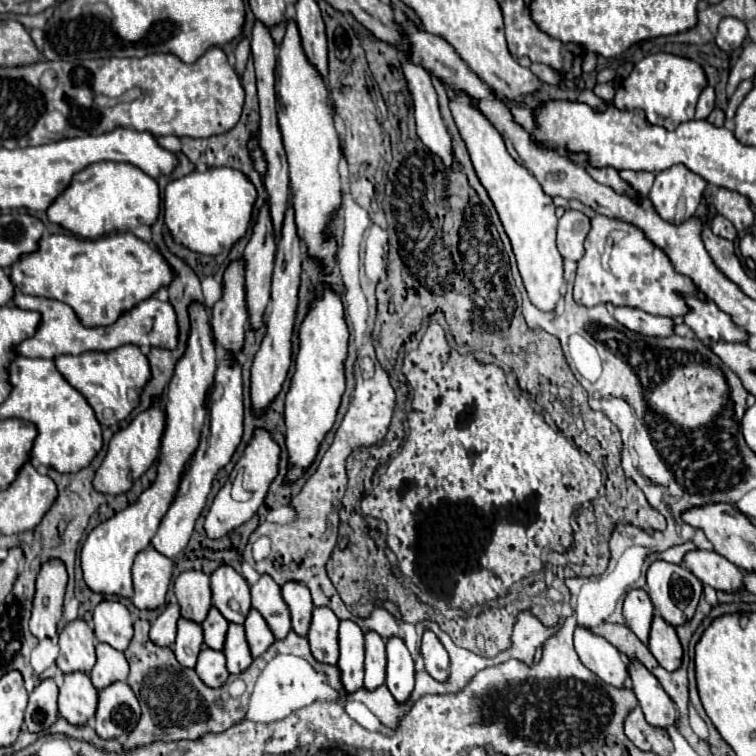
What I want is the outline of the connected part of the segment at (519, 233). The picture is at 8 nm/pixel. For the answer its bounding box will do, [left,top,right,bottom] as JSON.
[450,90,564,312]

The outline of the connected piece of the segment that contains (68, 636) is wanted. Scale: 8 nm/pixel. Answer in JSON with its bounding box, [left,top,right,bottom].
[56,620,96,674]

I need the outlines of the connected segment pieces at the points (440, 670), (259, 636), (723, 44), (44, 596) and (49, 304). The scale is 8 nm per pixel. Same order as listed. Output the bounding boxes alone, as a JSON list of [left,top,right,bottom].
[[420,630,450,682],[244,608,274,658],[716,18,746,52],[30,560,68,640],[14,294,178,358]]

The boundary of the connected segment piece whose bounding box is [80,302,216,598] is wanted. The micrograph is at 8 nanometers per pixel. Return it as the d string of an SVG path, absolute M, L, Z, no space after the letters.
M202 304L190 306L190 338L186 354L176 364L176 372L170 380L168 392L166 392L166 426L160 442L160 458L158 458L158 478L154 478L154 486L146 488L138 502L134 506L126 506L126 510L120 510L114 518L98 524L86 538L82 546L82 570L84 580L90 590L110 596L124 596L130 598L134 594L132 590L132 564L140 550L144 550L150 540L154 538L164 514L168 512L170 504L176 498L182 474L186 470L186 462L194 456L194 450L200 442L200 432L204 424L204 416L208 410L208 394L214 384L214 372L216 372L216 346L208 322L208 312Z

